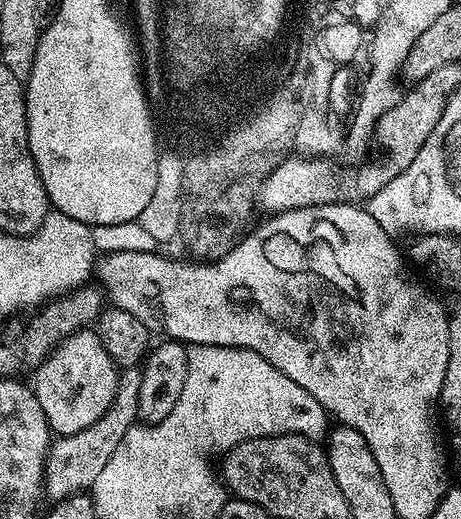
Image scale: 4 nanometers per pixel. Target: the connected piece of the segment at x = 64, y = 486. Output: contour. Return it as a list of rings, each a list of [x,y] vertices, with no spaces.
[[[135,366],[124,368],[120,372],[117,388],[115,389],[115,397],[111,401],[107,413],[103,413],[103,417],[99,417],[99,421],[95,421],[95,425],[87,425],[87,429],[79,429],[79,433],[62,435],[50,442],[49,455],[45,459],[45,486],[43,488],[44,494],[48,498],[50,495],[50,500],[56,501],[58,499],[65,499],[69,495],[88,492],[93,486],[95,477],[99,477],[100,471],[106,467],[111,453],[115,453],[115,448],[119,446],[119,441],[123,441],[123,436],[128,431],[134,430],[140,413],[139,389],[141,370],[140,366]]]

